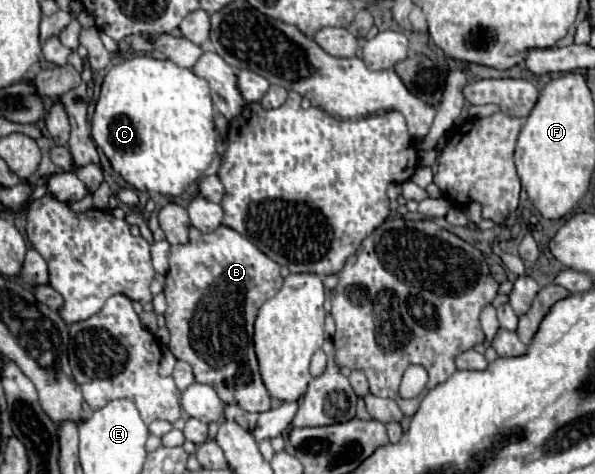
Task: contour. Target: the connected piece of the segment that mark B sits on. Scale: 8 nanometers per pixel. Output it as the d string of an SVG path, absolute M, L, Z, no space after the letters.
M220 225L212 233L202 233L190 227L190 241L184 245L170 247L170 269L166 273L164 295L168 309L164 313L166 327L170 331L170 351L176 359L186 361L194 369L198 383L212 385L224 403L236 403L244 411L266 411L270 409L270 395L260 379L258 361L254 355L254 319L260 305L274 297L282 287L280 265L266 257L256 245L230 227Z

